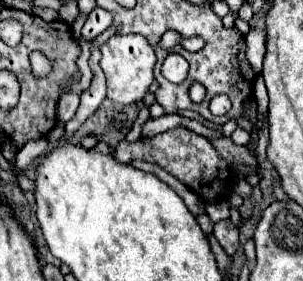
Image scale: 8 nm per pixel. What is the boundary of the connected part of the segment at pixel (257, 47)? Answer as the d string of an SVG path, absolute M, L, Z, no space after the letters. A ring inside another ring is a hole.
M252 27L250 33L246 35L246 45L248 45L248 61L252 63L252 69L256 73L262 71L262 57L264 57L264 41L266 33L260 27Z

